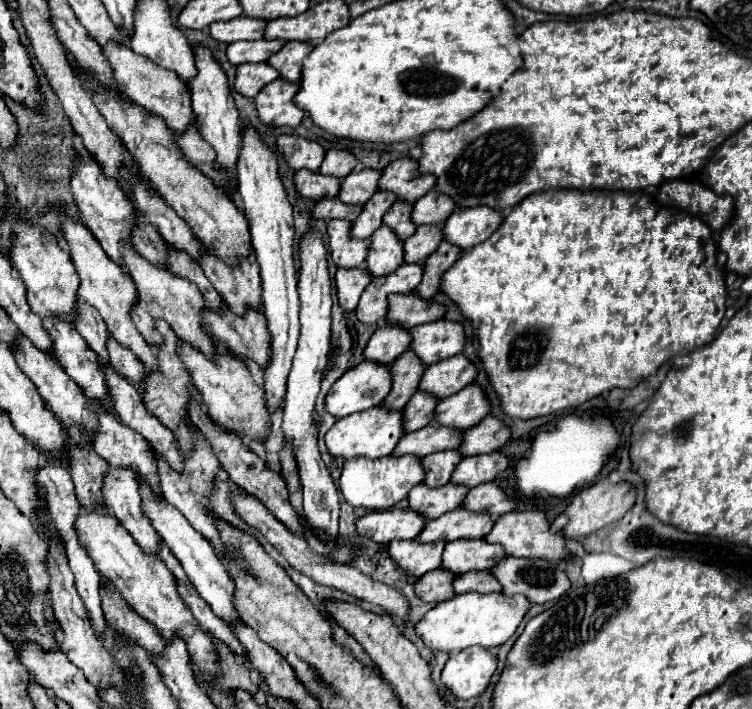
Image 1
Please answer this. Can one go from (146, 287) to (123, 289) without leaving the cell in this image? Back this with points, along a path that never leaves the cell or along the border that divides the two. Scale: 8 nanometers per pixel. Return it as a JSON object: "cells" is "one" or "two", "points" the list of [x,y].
{"cells":"two","points":[[124,268],[133,279],[138,294],[138,304],[132,311],[133,322],[141,336],[145,339],[145,342],[157,348]]}

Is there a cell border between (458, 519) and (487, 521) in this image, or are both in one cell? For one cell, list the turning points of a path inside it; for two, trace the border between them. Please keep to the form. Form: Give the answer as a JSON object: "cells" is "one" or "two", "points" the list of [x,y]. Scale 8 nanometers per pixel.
{"cells":"one","points":[[472,520]]}

